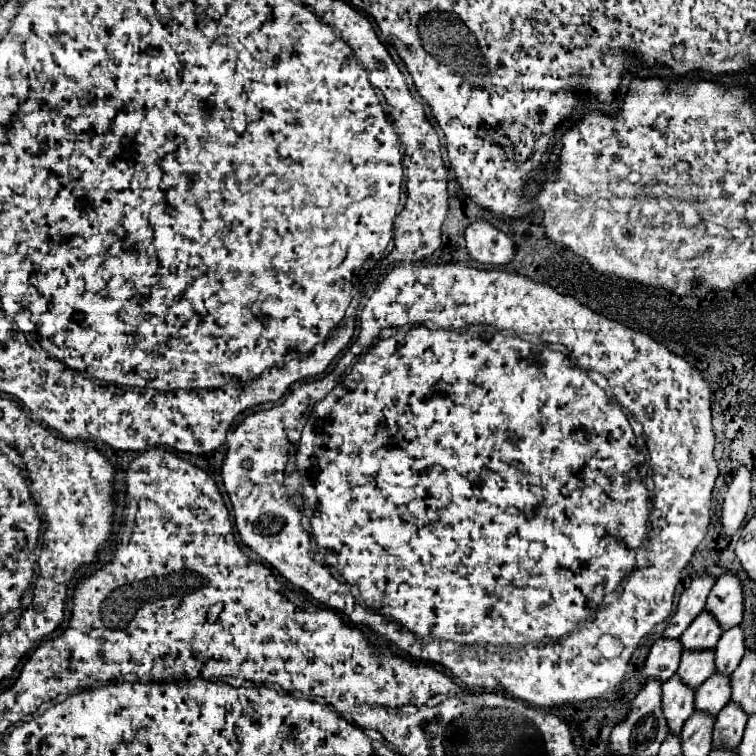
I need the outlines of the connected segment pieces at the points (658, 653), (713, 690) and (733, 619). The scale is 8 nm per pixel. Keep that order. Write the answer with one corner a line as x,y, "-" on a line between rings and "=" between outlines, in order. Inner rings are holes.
664,638
656,640
646,658
646,664
642,668
640,684
644,686
650,678
656,678
658,682
670,680
676,674
680,656
682,656
682,652
680,652
678,640
664,640
=
712,676
700,688
696,688
694,708
698,712
706,712
710,716
718,716
718,712
730,702
730,684
726,676
=
730,572
722,574
716,580
714,588
710,590
704,610
716,618
722,630
730,630
738,626
742,620
742,610
744,610
740,580

